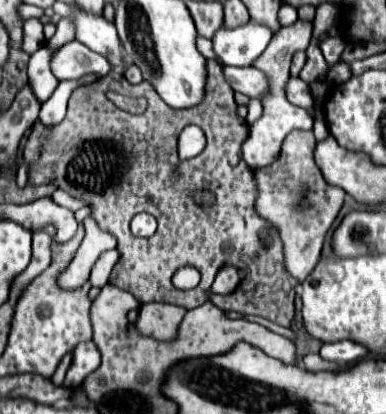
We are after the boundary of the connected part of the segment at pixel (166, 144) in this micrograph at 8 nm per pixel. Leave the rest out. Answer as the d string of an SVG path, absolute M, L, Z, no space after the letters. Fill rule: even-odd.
M215 59L207 61L205 97L195 109L173 109L157 97L157 91L153 91L153 85L147 81L131 85L123 75L111 71L101 81L77 87L71 93L67 115L61 123L53 127L45 127L41 121L33 123L33 131L23 147L23 161L29 169L27 185L55 185L87 203L91 211L89 217L117 239L119 261L111 271L109 283L133 293L139 305L163 301L185 309L199 307L209 299L209 287L217 271L233 265L247 275L233 293L211 295L213 305L223 311L259 315L277 325L291 327L297 279L285 273L281 241L271 239L269 245L261 241L261 231L269 225L253 209L257 189L249 173L251 169L241 159L247 123L237 117L235 109L233 89L223 79L221 65ZM107 91L145 97L149 107L143 115L131 115L115 107L105 97ZM187 125L199 125L205 131L207 147L197 157L181 161L177 157L177 137ZM195 189L213 189L215 205L207 211L195 207L191 199ZM143 211L151 213L159 223L155 235L147 239L133 237L129 231L133 215ZM235 239L255 239L255 279L249 275L249 257ZM267 255L269 263L265 263ZM183 265L199 269L201 283L195 289L179 291L171 285L173 273Z

